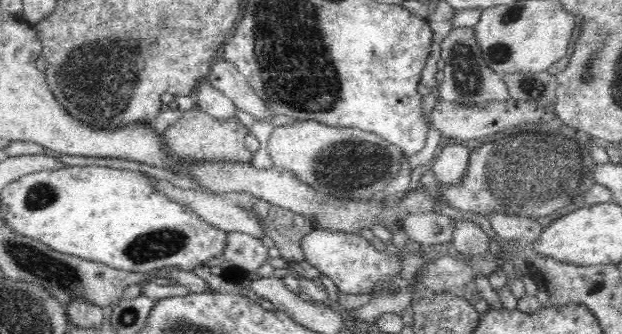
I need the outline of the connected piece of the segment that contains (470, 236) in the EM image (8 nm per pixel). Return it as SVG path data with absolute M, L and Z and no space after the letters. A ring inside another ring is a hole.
M459 219L455 221L456 229L453 233L452 244L458 253L479 256L489 251L490 238L476 223Z

